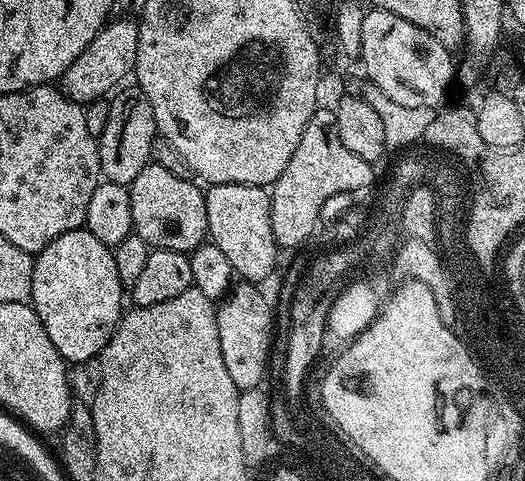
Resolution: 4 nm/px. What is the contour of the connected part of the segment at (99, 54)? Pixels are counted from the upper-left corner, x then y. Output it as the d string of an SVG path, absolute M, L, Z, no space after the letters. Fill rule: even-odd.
M123 16L118 20L108 21L107 25L97 32L97 36L89 40L85 52L81 52L81 56L77 56L77 60L73 60L73 64L69 64L69 68L63 73L61 89L74 102L86 104L99 98L107 98L116 89L114 86L126 74L128 77L134 71L139 43L139 24L138 21L130 22L129 19L130 17Z

